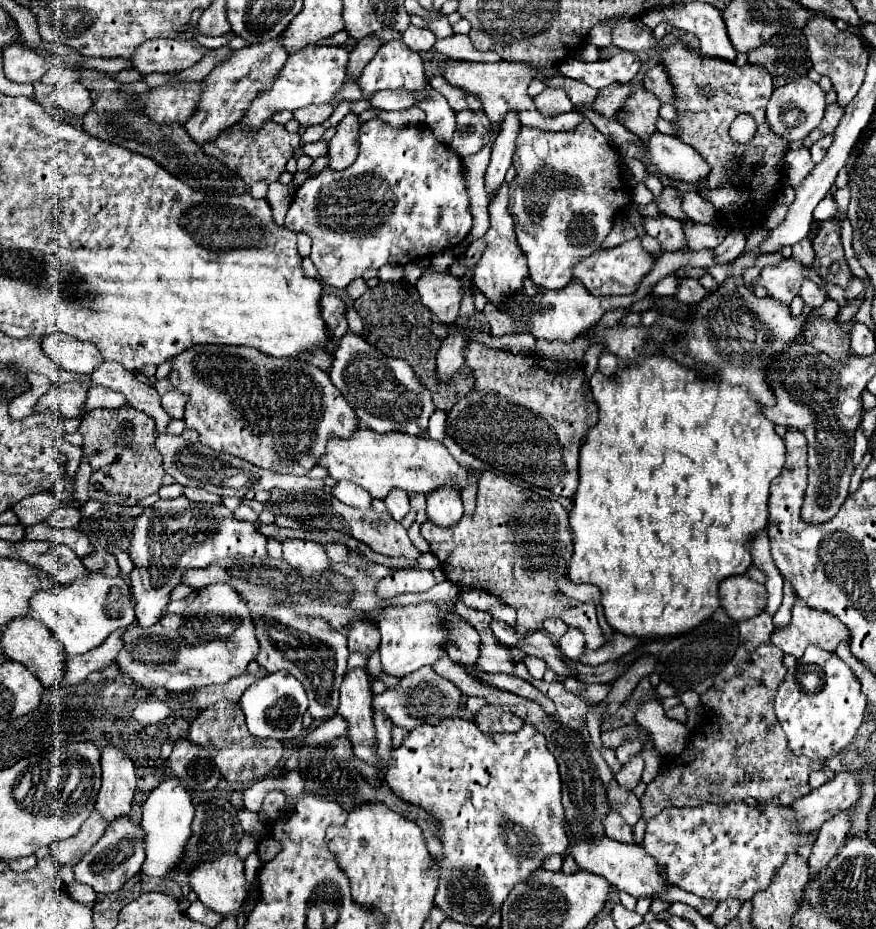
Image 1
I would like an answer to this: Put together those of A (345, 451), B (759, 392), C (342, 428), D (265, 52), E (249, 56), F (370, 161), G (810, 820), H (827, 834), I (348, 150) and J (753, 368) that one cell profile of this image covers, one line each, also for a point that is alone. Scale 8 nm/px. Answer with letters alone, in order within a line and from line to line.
A
B J
C
D E
F
G
H
I

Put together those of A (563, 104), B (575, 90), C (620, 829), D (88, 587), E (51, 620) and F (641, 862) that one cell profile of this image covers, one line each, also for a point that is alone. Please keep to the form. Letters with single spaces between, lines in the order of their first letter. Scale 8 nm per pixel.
A
B
C
D E
F

